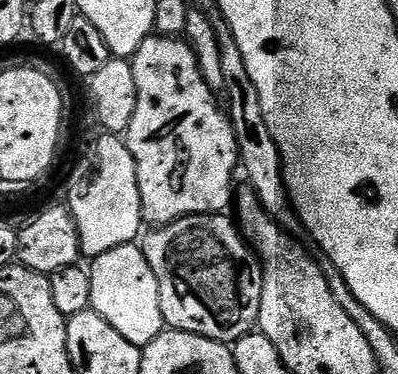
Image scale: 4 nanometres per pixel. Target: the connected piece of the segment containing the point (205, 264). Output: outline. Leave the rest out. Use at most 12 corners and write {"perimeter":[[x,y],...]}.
{"perimeter":[[226,214],[140,247],[175,332],[233,346],[258,328],[264,269]]}

